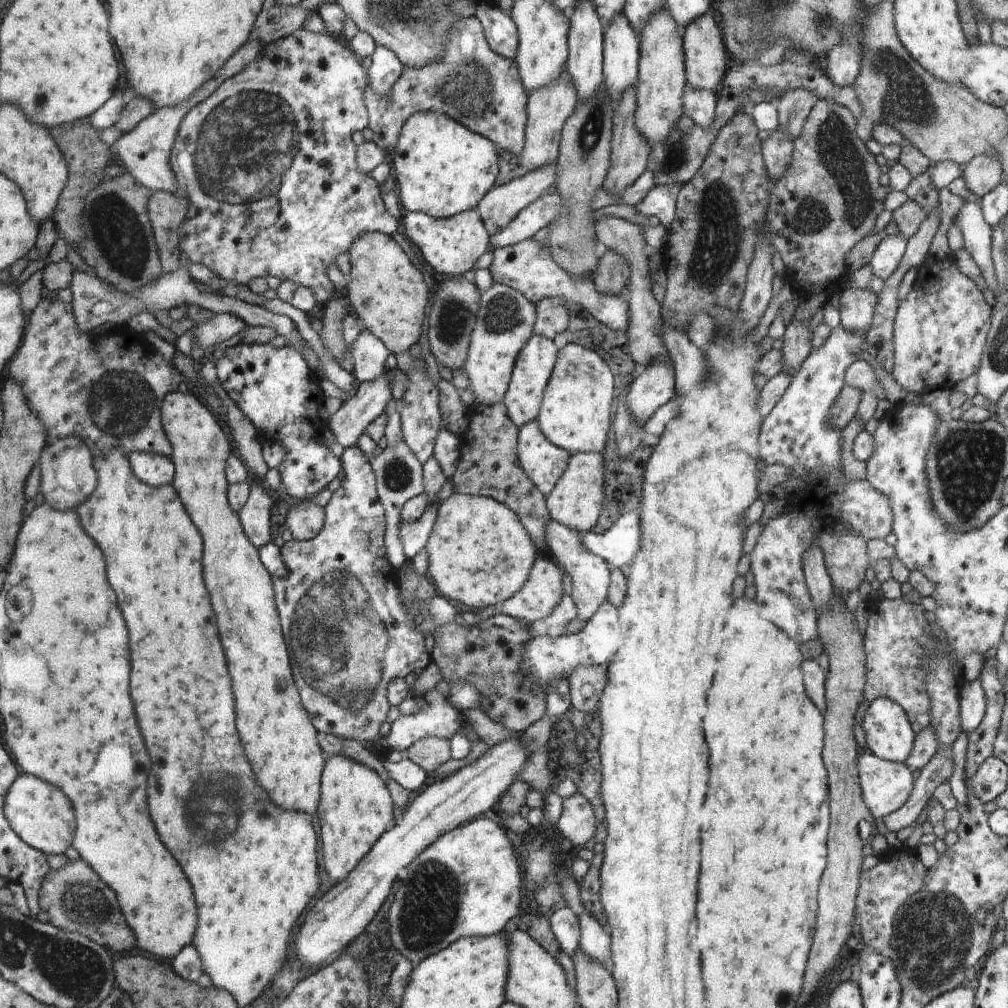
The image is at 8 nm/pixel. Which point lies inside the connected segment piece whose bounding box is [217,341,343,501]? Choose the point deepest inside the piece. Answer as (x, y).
(275, 388)

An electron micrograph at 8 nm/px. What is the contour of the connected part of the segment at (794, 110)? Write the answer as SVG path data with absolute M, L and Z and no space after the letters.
M802 87L786 91L776 104L779 114L778 129L786 131L794 140L800 134L817 100L815 92Z

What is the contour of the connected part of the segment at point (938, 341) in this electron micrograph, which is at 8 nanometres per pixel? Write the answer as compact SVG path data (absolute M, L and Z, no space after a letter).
M951 258L940 260L936 268L930 268L930 274L924 276L922 284L913 284L912 290L899 300L898 310L895 316L894 351L895 362L891 372L894 380L908 392L916 392L923 395L930 388L938 386L954 386L968 376L979 370L982 364L982 348L985 348L987 334L990 332L993 308L990 308L982 292L973 280L964 276Z

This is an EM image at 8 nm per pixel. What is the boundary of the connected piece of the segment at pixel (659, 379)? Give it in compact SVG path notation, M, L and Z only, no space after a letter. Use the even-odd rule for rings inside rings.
M662 357L640 370L627 388L627 403L635 421L644 426L657 408L674 398L675 394L673 362Z

